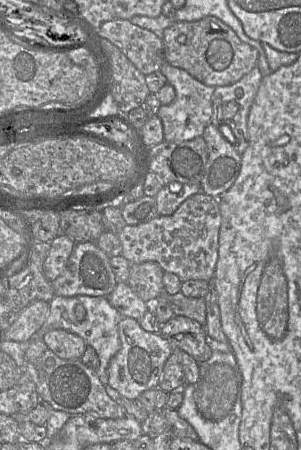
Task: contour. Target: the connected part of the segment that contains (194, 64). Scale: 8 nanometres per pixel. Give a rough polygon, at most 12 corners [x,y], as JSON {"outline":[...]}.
{"outline":[[214,16],[173,21],[164,60],[207,86],[234,84],[258,51]]}

